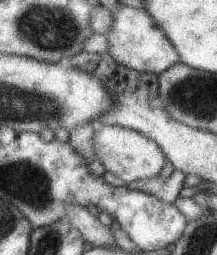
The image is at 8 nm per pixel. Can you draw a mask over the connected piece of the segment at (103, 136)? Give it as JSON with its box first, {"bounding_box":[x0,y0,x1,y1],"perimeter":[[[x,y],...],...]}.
{"bounding_box":[92,124,167,186],"perimeter":[[[96,124],[92,143],[96,159],[104,166],[105,171],[122,179],[126,186],[141,179],[156,177],[167,162],[164,152],[154,140],[117,125]]]}

